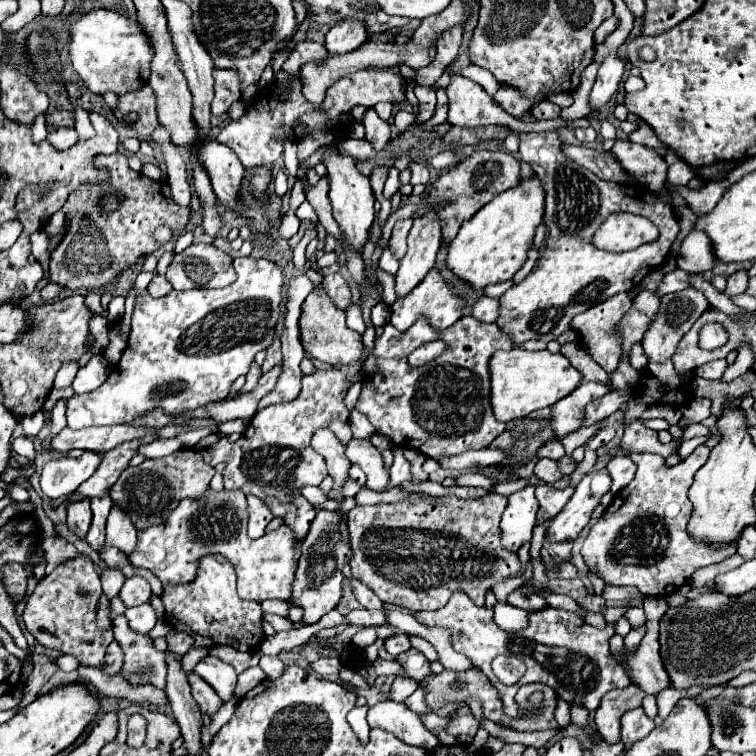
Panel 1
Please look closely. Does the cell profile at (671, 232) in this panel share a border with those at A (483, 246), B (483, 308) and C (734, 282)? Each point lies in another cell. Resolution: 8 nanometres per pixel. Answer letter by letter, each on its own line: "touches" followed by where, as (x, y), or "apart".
A: touches (543, 196)
B: touches (498, 311)
C: apart

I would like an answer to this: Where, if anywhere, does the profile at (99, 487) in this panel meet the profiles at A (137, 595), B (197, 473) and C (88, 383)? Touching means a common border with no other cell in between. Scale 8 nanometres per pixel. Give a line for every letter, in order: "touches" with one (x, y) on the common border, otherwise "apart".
A: apart
B: touches (116, 480)
C: apart

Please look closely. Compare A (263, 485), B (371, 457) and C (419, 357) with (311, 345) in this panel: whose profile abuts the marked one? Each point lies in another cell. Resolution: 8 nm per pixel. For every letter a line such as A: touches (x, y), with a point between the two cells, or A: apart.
A: touches (347, 364)
B: apart
C: apart

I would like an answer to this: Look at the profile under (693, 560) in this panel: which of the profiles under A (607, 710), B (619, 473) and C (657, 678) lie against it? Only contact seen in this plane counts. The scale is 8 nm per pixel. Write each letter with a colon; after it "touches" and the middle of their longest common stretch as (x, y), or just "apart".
A: apart
B: touches (633, 476)
C: touches (656, 597)

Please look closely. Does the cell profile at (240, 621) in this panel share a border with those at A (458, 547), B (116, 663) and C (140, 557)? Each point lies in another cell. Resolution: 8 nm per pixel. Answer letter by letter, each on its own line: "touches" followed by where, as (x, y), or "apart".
A: apart
B: apart
C: touches (235, 571)

